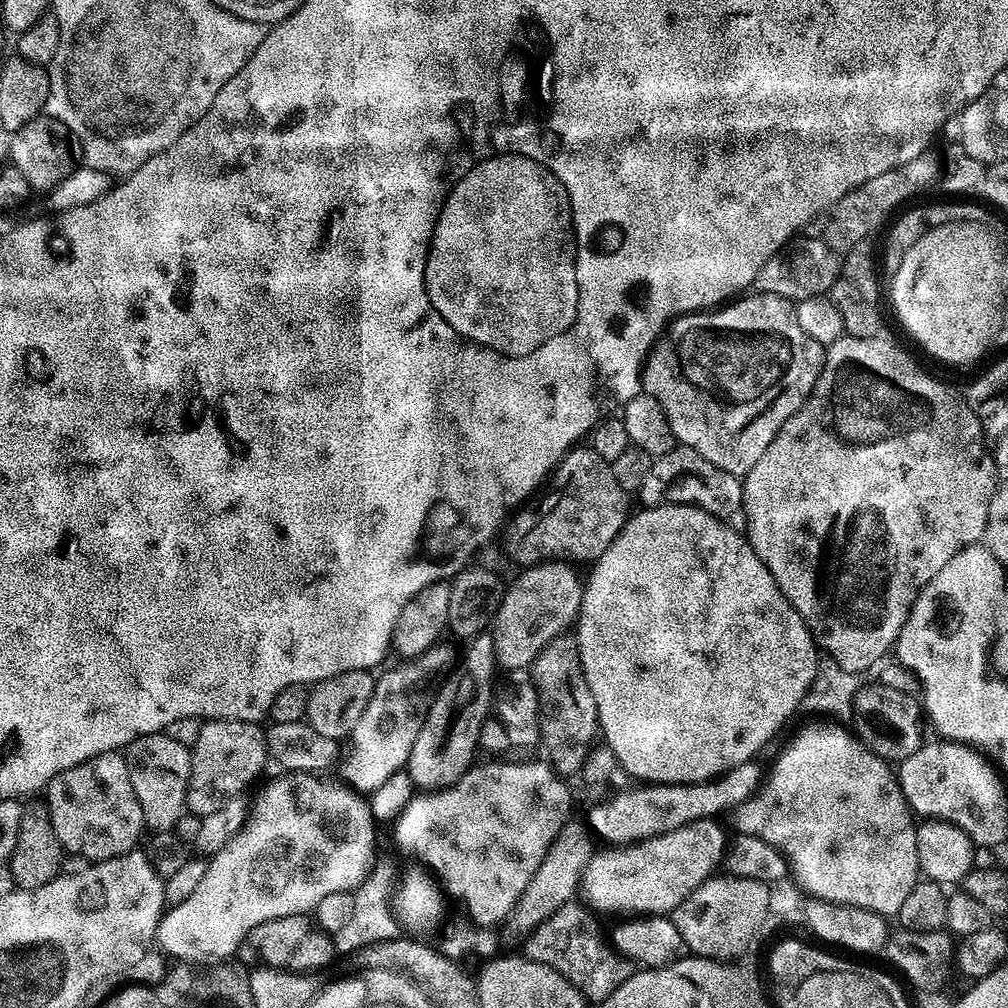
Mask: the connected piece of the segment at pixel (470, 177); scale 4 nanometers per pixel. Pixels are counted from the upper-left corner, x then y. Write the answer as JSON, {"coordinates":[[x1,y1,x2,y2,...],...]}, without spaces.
{"coordinates":[[501,152,498,156,491,156,475,164,444,199,444,205,438,214,438,222,434,226,434,234,428,247,424,271,426,294,434,310,438,310,438,314,442,314,444,321,464,339,473,340,475,344,481,344,484,348,500,352,504,356,525,356,538,350,538,346,550,342,550,338,566,331,578,314,577,247,576,234,572,227,572,207,563,182,546,166,542,166,542,162,534,162,534,158,526,158,517,152]]}

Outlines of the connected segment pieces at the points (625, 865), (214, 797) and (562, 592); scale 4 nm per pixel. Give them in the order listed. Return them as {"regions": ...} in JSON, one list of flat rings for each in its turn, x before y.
{"regions":[[[712,818,695,820,654,838,597,851,582,873,582,894,584,890,587,907,597,913,629,912,632,918,672,913,713,875,724,857,726,835,715,823]],[[210,720,200,725,198,738,190,749,192,753,192,765,188,771,188,789,184,795,187,811,193,816,205,816,214,814,218,806,222,806,231,796,239,796,245,790,247,784,256,780,256,775,264,768,264,763,269,763,269,756,264,747,264,731,259,723,251,724,241,720]],[[549,562,546,564,533,564,525,567,524,572,512,585,503,589,500,603,496,605,496,611,492,614,490,621,490,635,492,637,492,655,496,658,496,663,501,669,507,670,510,668,528,668,532,661,535,660,536,655,539,654,541,649,553,640,555,636,561,635,565,630,571,629,575,625,576,617,580,615,580,603,584,597,584,584,582,583,582,576,575,572,573,565,568,562]]]}

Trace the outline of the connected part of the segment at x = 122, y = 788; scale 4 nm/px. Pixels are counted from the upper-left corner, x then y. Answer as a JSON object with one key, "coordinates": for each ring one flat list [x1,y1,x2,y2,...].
{"coordinates":[[119,751,107,752,86,762,78,762,78,766,70,766,70,770,62,770,62,774,58,774,48,783,46,795,48,795,46,803,50,822,54,826,54,834,58,834,58,842,65,853,81,856,89,862,127,856,139,845,136,843,139,842,140,835,145,835,142,806,138,806,134,786,130,786,130,774,126,770,126,762]]}

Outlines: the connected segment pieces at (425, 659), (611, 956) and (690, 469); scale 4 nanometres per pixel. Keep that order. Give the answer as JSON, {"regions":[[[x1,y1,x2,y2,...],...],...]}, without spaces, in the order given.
{"regions":[[[437,642,421,656,405,659,397,668,381,671,376,676,370,702,366,702,366,710,362,710,362,718,358,718,358,726,354,726,350,737,352,750,349,754,347,751,338,768,344,775,341,776,343,783,348,787,361,794,376,792,399,768,401,771,407,765,414,738,418,738,418,730,422,730,429,706,427,699,416,699,423,694,424,683,431,676,451,669,458,660,458,648,456,652,454,645,444,643]],[[569,902,563,904,546,922,542,922,523,941,523,955,529,960,553,968,562,978,569,980,589,1002,599,1002,610,998,622,982,626,982,634,971,633,961,629,960,600,933,600,924,587,907]],[[677,446,664,456,655,457,647,465,647,472,638,489,640,504,689,504,706,510,712,516,729,518,744,507,744,486,741,477,726,470,718,470,714,462,702,458,698,450]]]}

